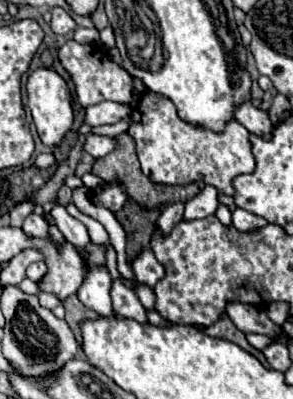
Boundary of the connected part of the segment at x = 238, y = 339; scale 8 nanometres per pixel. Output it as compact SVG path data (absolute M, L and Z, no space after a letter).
M223 317L221 321L217 321L213 327L209 327L209 329L203 329L207 335L211 335L211 337L219 337L219 339L227 339L227 341L231 341L231 343L235 343L235 345L239 345L241 349L245 349L247 353L251 353L253 357L257 357L265 367L269 367L269 363L267 363L267 359L265 359L265 355L259 351L259 349L255 349L247 339L245 339L245 333L241 333L233 323L231 323L231 319L227 319L227 317Z

